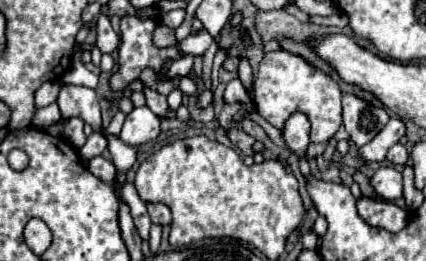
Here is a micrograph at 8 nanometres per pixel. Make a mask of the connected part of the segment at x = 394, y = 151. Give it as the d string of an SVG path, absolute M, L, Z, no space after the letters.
M396 143L396 145L390 147L386 159L392 161L392 163L396 163L396 165L404 165L408 161L408 151L406 151L406 147L402 143Z

